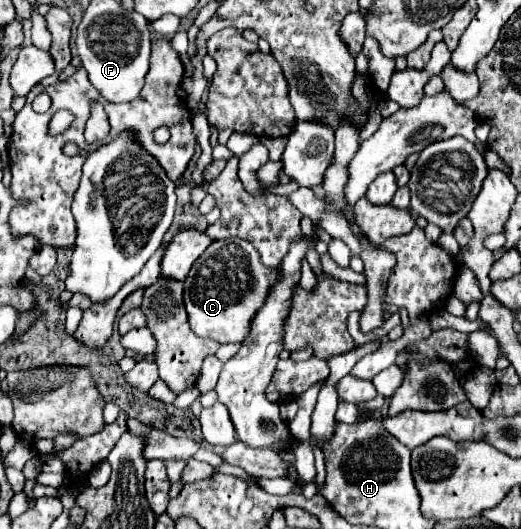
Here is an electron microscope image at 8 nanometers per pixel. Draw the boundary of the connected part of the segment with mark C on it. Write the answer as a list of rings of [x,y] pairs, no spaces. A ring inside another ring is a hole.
[[[240,237],[220,239],[214,241],[192,265],[186,281],[184,281],[184,305],[186,313],[190,317],[190,329],[198,337],[210,337],[218,343],[238,343],[246,337],[246,329],[250,329],[250,317],[262,307],[262,301],[266,299],[266,293],[270,291],[270,285],[278,281],[278,269],[266,269],[266,267],[254,267],[254,245]]]

